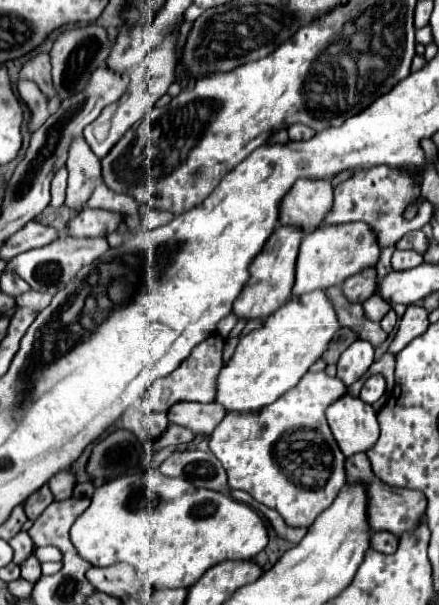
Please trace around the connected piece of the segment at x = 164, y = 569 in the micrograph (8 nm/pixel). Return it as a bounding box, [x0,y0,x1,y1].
[71,469,267,589]

